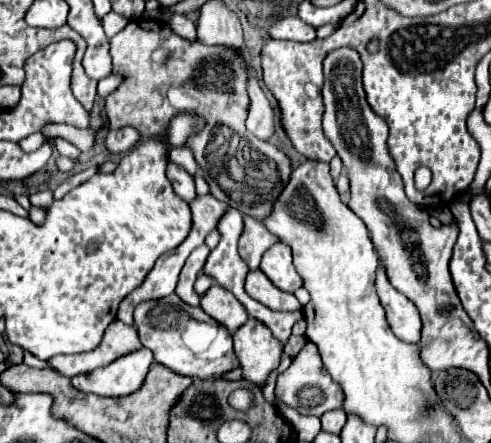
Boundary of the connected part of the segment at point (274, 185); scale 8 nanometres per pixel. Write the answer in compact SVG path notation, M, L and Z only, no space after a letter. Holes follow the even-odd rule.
M153 19L129 21L117 36L111 39L113 73L121 75L121 85L107 95L105 129L133 127L143 139L163 137L169 119L189 111L207 119L203 135L191 139L189 147L211 187L211 195L239 213L263 219L271 211L271 203L287 185L291 175L289 159L271 143L253 137L245 129L247 119L247 65L241 55L223 47L203 47L199 41L189 43L175 35L167 23ZM183 89L191 101L171 103L169 91Z

